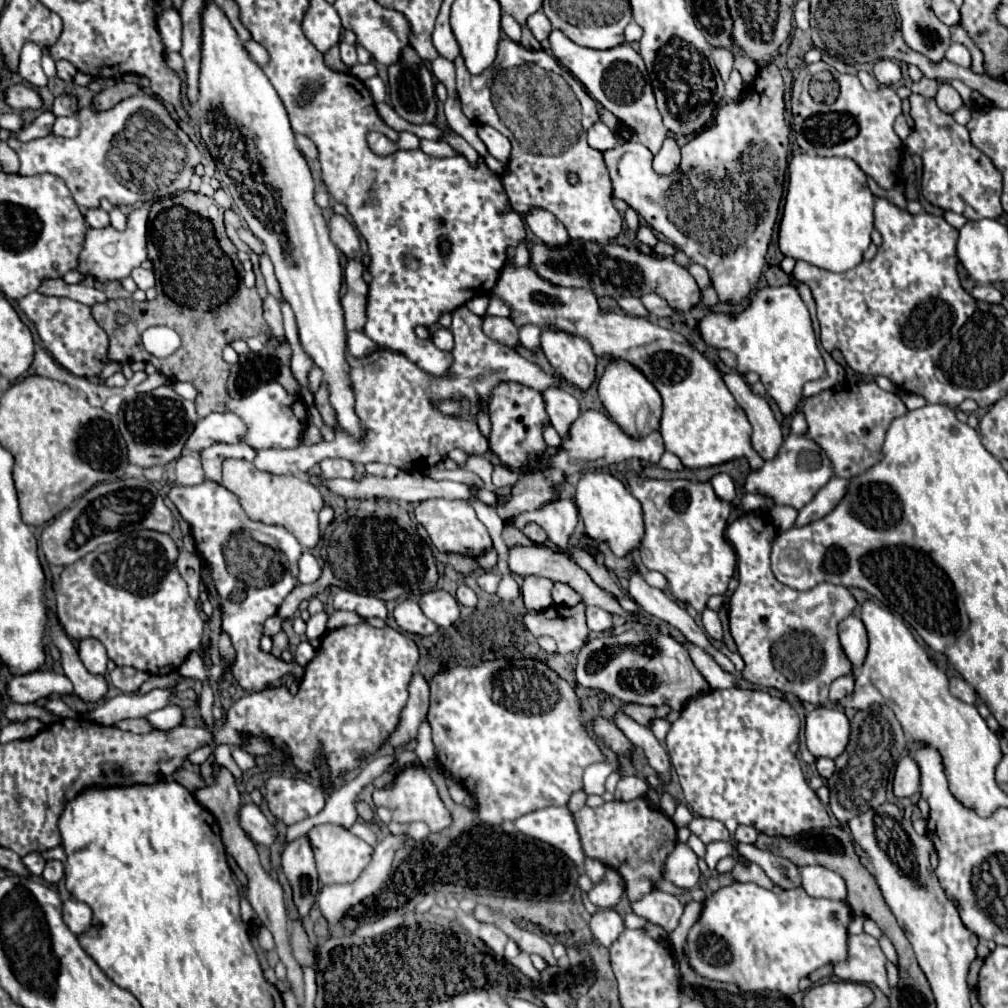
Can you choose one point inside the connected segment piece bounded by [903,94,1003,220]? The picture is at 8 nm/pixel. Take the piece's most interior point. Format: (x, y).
(956, 176)

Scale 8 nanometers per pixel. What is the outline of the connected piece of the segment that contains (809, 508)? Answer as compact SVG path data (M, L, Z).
M833 476L827 486L823 486L817 496L813 498L813 502L805 504L801 510L799 510L799 518L797 518L797 526L805 526L805 524L811 524L813 520L819 520L823 516L827 516L839 502L841 502L841 496L845 496L845 488L849 486L849 480L841 480L839 476Z

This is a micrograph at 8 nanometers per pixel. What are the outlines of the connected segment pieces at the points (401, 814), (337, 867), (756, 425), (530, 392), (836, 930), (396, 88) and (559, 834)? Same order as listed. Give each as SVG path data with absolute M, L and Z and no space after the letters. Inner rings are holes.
M413 766L413 768L405 768L403 772L397 774L395 782L391 788L383 788L383 790L375 790L373 792L373 804L375 808L385 806L393 810L395 822L415 822L415 820L423 820L429 824L431 832L439 832L443 828L447 828L451 824L451 816L449 810L443 806L437 788L433 784L433 780L429 778L429 774L425 772L423 766Z
M333 824L315 826L309 832L309 838L311 838L311 844L313 844L321 884L353 882L363 872L363 868L369 864L371 854L373 854L373 848L365 840L353 836L349 830L345 830L341 826L333 826Z
M733 372L733 376L723 374L723 378L753 426L753 434L751 434L753 448L759 452L759 456L763 460L771 460L773 456L777 456L777 452L783 444L783 432L781 432L781 426L775 420L767 400L761 396L755 396L751 392L749 384L741 378L741 374L737 374L737 372Z
M501 382L491 392L489 412L493 422L491 450L507 468L525 470L545 460L543 454L547 444L543 440L543 428L549 424L549 416L545 412L545 400L541 392L517 382Z
M733 882L731 886L719 888L717 892L713 892L707 900L705 900L705 908L699 916L699 920L691 926L689 936L687 936L687 956L689 956L689 966L703 978L707 980L719 980L719 982L729 982L735 984L737 988L741 988L743 992L759 992L759 990L777 990L786 996L791 996L799 990L799 980L803 976L809 976L813 970L825 966L825 964L837 964L841 960L847 958L847 926L849 926L849 906L847 902L835 902L835 900L825 900L825 898L811 898L807 896L807 892L803 888L795 888L795 890L785 890L781 894L775 894L773 890L765 890L757 884L741 884L741 882Z
M407 46L401 54L401 58L389 66L389 104L395 108L395 112L405 118L411 124L433 124L437 116L437 100L435 100L435 88L433 88L433 76L427 70L425 62L413 52L411 46Z
M549 806L529 812L515 820L515 828L525 836L553 844L555 848L563 850L577 866L583 866L585 854L567 806Z

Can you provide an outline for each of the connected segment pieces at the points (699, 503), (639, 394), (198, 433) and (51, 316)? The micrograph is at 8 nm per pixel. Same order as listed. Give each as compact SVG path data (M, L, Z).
M627 470L625 478L631 494L643 504L645 538L639 548L643 566L661 572L677 600L703 612L713 594L723 594L727 590L735 572L735 552L725 540L731 504L719 500L709 482L649 480L635 470Z
M609 360L603 376L599 378L599 398L607 410L607 414L633 438L647 436L649 432L659 428L661 420L661 396L657 388L633 368L633 364L625 364L625 360Z
M225 410L221 414L209 414L207 418L201 418L187 444L191 450L203 450L217 442L237 444L241 442L241 436L245 436L245 422L231 410Z
M31 292L19 302L19 308L25 312L25 316L33 322L37 328L37 334L47 348L47 352L69 372L83 378L95 378L101 374L103 366L109 362L107 348L109 338L105 330L95 322L91 316L91 308L69 300L69 298L55 298L55 296L43 296L39 292Z

